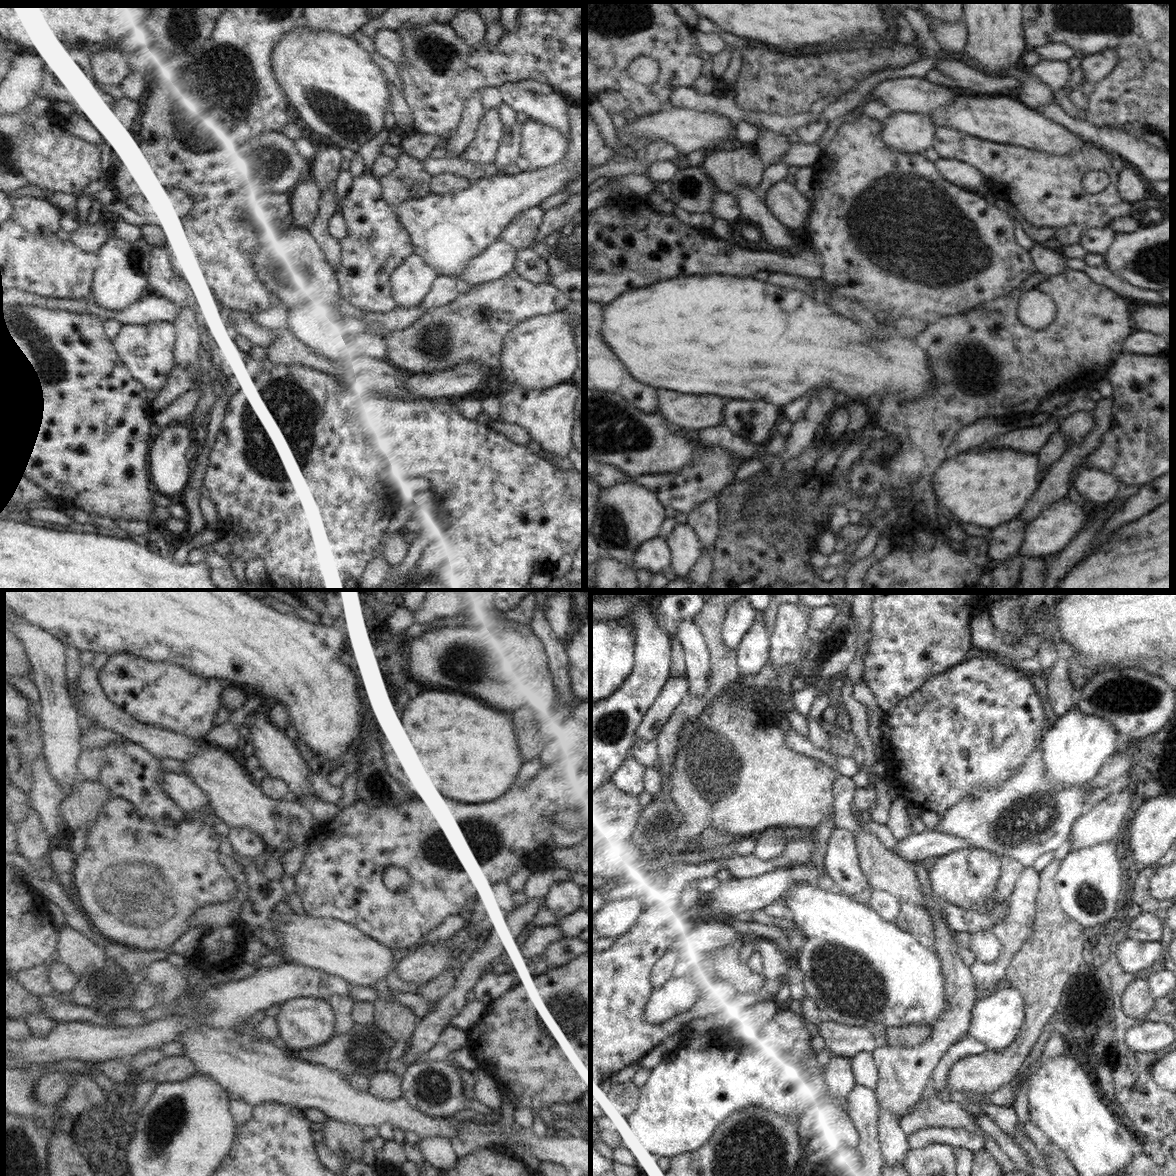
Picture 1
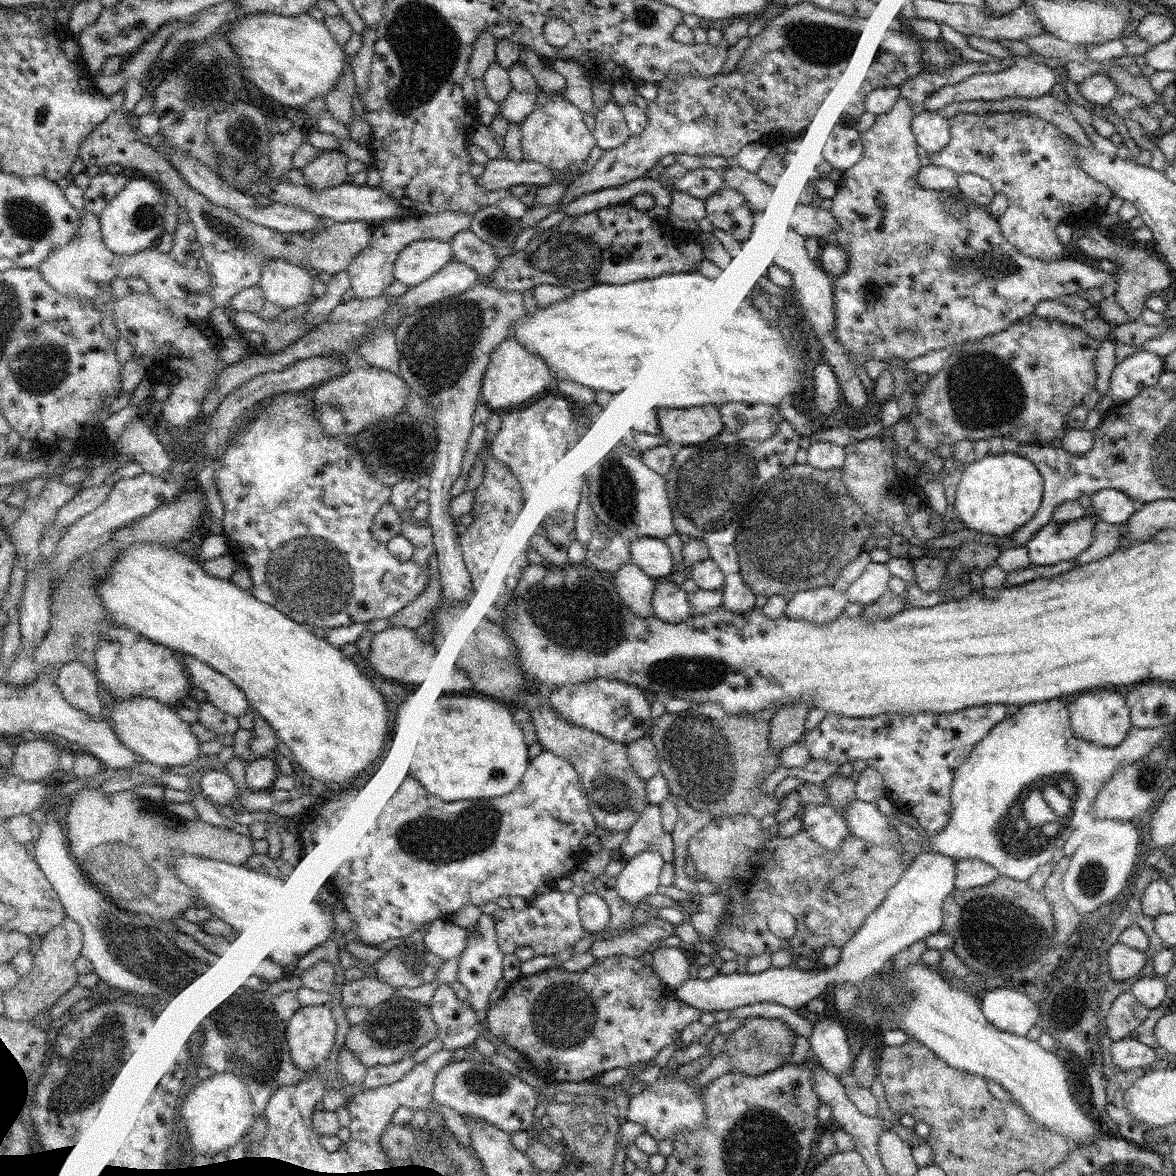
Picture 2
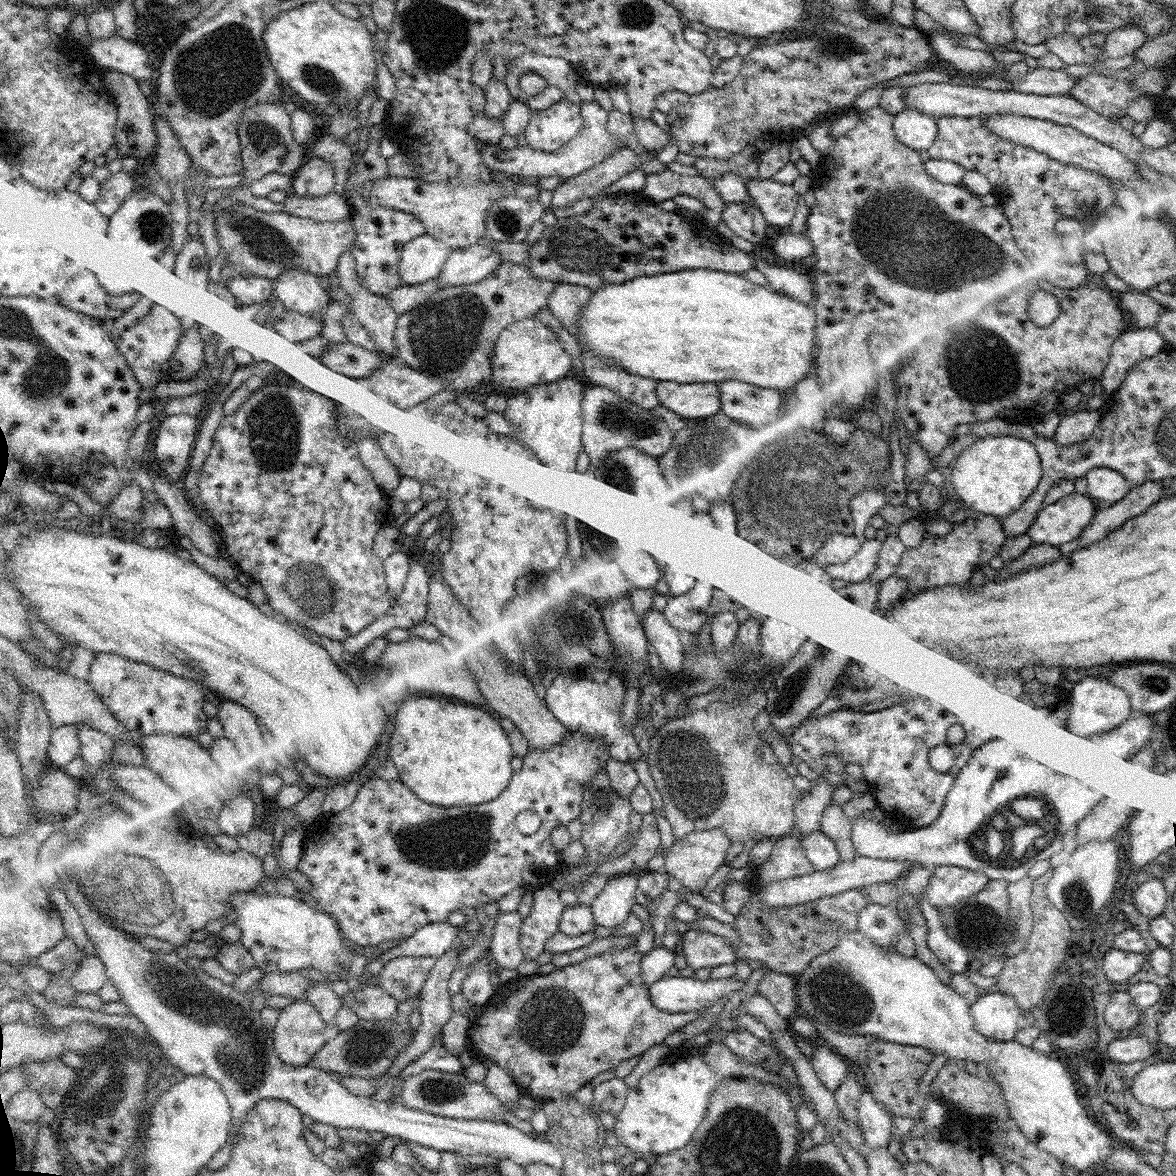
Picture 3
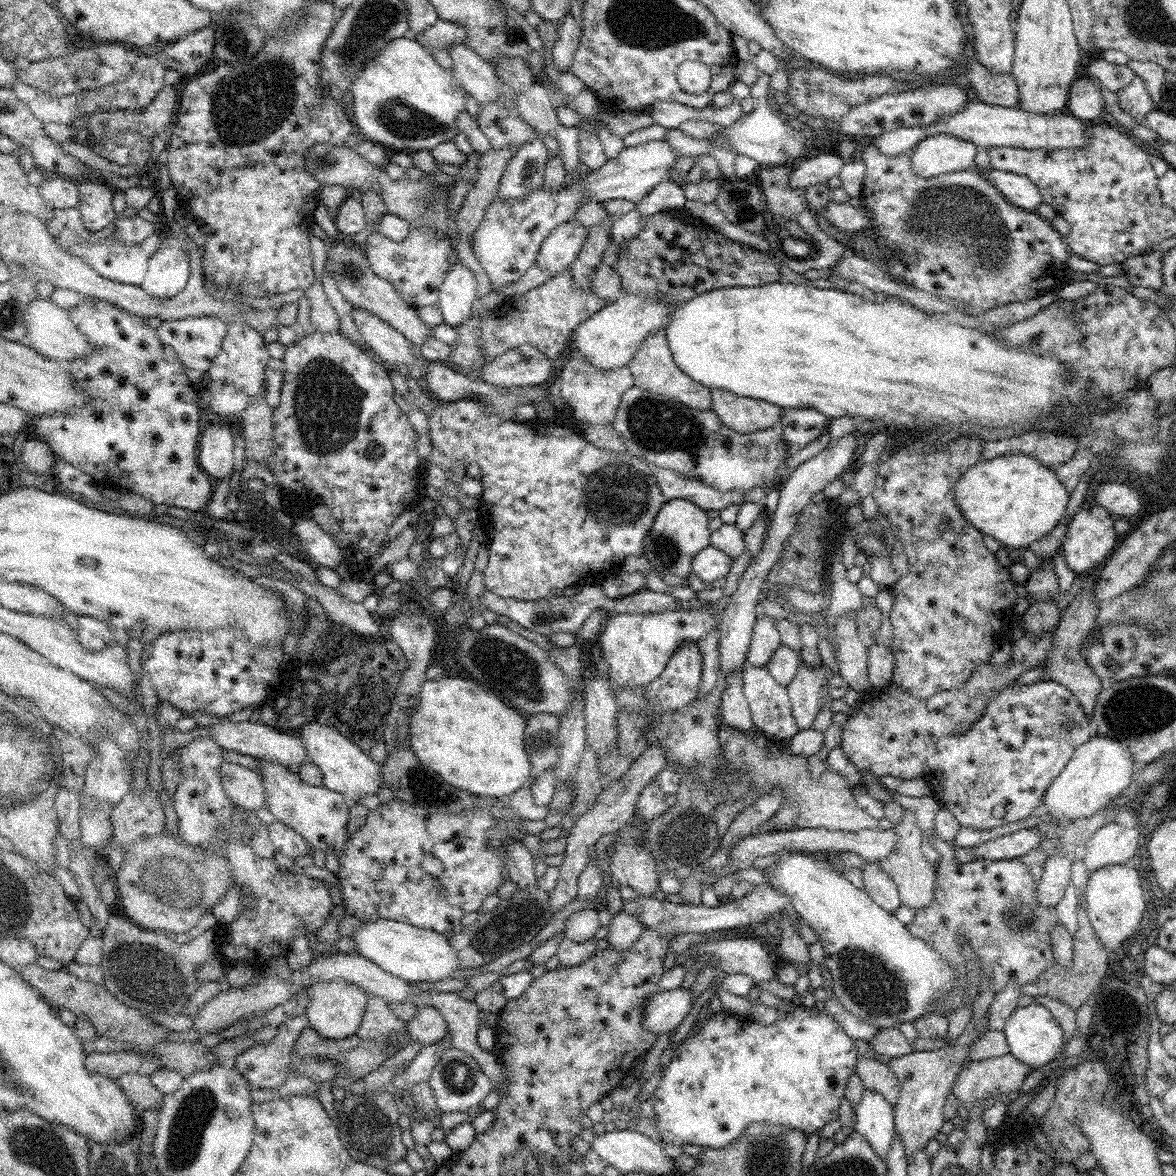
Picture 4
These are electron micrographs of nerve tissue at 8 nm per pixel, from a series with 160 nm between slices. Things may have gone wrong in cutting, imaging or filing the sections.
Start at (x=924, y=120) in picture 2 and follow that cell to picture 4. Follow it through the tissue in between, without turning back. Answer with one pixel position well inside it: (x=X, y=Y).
(x=940, y=154)

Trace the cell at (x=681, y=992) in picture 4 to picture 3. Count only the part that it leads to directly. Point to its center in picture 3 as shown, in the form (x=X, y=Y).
(x=677, y=996)

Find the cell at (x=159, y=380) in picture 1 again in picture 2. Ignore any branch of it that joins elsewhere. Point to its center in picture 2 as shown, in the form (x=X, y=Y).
(x=78, y=271)

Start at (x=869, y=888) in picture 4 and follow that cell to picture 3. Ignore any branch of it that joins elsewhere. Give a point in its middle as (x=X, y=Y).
(x=820, y=850)

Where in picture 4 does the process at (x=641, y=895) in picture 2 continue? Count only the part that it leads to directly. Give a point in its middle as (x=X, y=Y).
(x=623, y=933)

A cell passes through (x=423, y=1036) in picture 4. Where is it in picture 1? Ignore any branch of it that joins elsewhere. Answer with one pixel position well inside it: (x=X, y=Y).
(x=393, y=1017)

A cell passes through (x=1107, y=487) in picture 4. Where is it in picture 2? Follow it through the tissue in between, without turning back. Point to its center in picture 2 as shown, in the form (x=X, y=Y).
(x=1111, y=506)

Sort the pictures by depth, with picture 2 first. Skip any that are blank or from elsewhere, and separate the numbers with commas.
2, 3, 1, 4

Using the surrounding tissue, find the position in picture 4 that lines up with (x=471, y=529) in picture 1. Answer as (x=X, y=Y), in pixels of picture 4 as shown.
(x=516, y=530)

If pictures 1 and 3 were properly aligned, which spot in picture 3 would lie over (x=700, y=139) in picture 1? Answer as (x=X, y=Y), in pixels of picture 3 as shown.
(x=698, y=141)

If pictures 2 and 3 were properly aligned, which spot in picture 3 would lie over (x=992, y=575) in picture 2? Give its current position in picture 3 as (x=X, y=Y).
(x=993, y=550)

